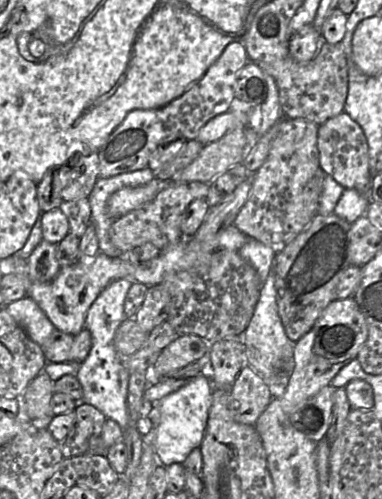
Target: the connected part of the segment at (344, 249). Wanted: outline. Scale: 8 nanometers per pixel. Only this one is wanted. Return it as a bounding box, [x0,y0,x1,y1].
[271,212,351,343]

